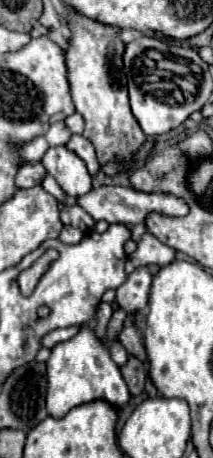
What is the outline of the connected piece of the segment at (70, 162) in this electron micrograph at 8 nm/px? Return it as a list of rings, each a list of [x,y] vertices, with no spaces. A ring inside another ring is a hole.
[[[64,146],[48,148],[42,164],[68,196],[78,198],[92,190],[92,178],[88,174],[88,168],[84,160],[76,156],[76,152],[68,152],[68,148]]]

